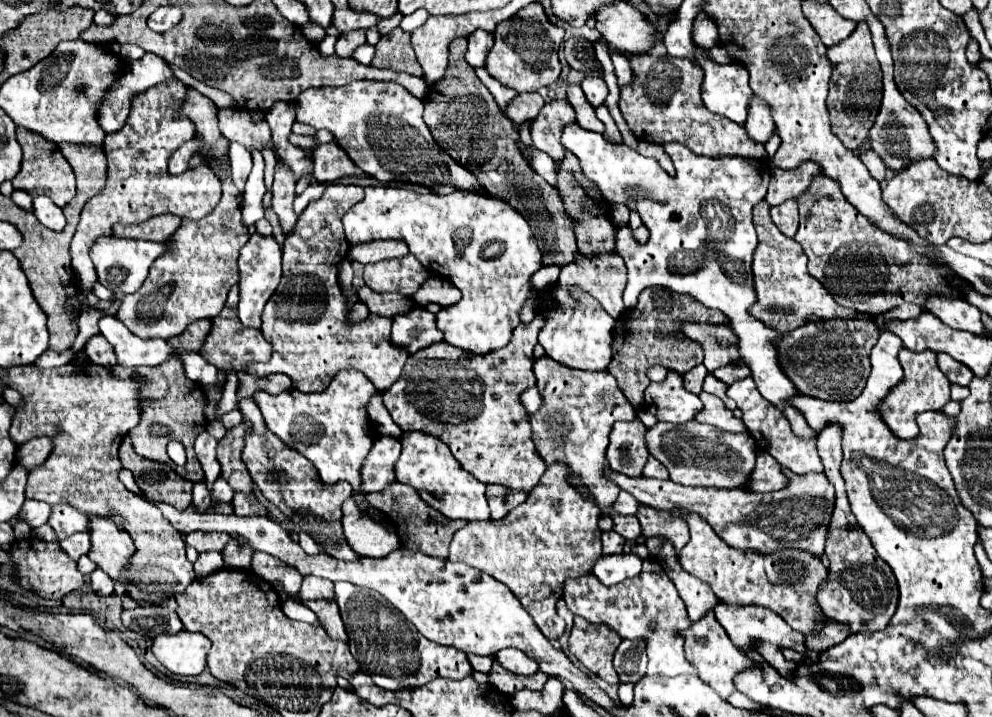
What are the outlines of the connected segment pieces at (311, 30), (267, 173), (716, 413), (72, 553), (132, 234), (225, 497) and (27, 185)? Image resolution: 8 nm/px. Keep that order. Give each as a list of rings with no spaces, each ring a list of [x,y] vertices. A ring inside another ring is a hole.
[[[307,23],[305,27],[301,27],[301,31],[305,31],[305,35],[311,43],[319,43],[325,37],[325,29],[317,23]]]
[[[264,147],[261,151],[264,161],[265,161],[265,170],[264,170],[264,181],[266,185],[266,190],[270,191],[272,188],[274,171],[275,171],[275,155],[272,147]]]
[[[701,393],[699,395],[705,409],[695,417],[697,421],[701,423],[709,423],[713,427],[719,427],[723,431],[735,431],[735,433],[741,433],[745,431],[745,425],[741,419],[737,419],[717,397],[709,395],[709,393]]]
[[[77,533],[73,537],[67,537],[61,541],[61,547],[71,559],[79,559],[81,555],[87,555],[87,551],[89,551],[89,535]]]
[[[157,215],[151,217],[147,223],[141,225],[113,225],[113,235],[115,237],[125,237],[125,239],[145,239],[145,241],[167,241],[171,233],[181,225],[179,217],[173,215]]]
[[[217,477],[217,481],[213,483],[213,499],[229,503],[231,497],[233,497],[233,489],[229,487],[229,483],[223,477]]]
[[[17,127],[16,138],[23,153],[21,173],[17,173],[17,177],[13,179],[13,187],[29,193],[31,197],[47,195],[55,205],[65,207],[75,197],[75,175],[71,165],[65,159],[59,161],[62,154],[58,145],[23,127]]]

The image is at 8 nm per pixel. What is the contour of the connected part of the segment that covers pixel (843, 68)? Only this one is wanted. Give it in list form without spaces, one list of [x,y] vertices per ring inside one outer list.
[[[871,49],[871,57],[867,57],[867,51],[861,59],[855,59],[849,55],[849,61],[853,63],[833,63],[833,77],[829,81],[829,95],[827,95],[827,109],[831,117],[831,131],[841,139],[845,147],[851,151],[857,151],[863,141],[869,137],[869,129],[875,123],[879,105],[881,105],[881,67],[875,57],[875,51]]]

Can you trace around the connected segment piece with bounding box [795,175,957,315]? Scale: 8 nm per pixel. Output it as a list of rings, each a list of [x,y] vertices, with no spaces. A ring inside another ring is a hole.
[[[815,175],[811,185],[795,199],[801,215],[795,241],[809,257],[809,275],[815,277],[839,305],[857,313],[881,315],[901,303],[917,303],[923,307],[927,295],[919,293],[925,293],[925,289],[957,297],[957,293],[945,285],[943,277],[945,273],[953,273],[951,269],[917,257],[907,241],[877,229],[865,215],[849,205],[839,191],[841,189],[837,189],[829,177]]]

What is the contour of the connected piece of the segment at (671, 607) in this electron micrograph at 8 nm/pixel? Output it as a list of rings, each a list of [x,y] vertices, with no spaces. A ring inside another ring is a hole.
[[[655,557],[645,559],[643,571],[629,581],[621,581],[617,585],[605,587],[597,577],[591,573],[569,579],[565,583],[563,595],[569,611],[573,615],[585,617],[587,621],[599,621],[613,627],[623,639],[647,639],[647,655],[649,667],[647,673],[663,673],[663,675],[676,676],[685,671],[685,653],[681,645],[681,637],[677,637],[677,629],[687,629],[691,625],[687,617],[685,603],[681,601],[675,585],[671,585],[669,577],[665,575],[661,563]],[[649,621],[657,623],[657,629],[649,629]]]

